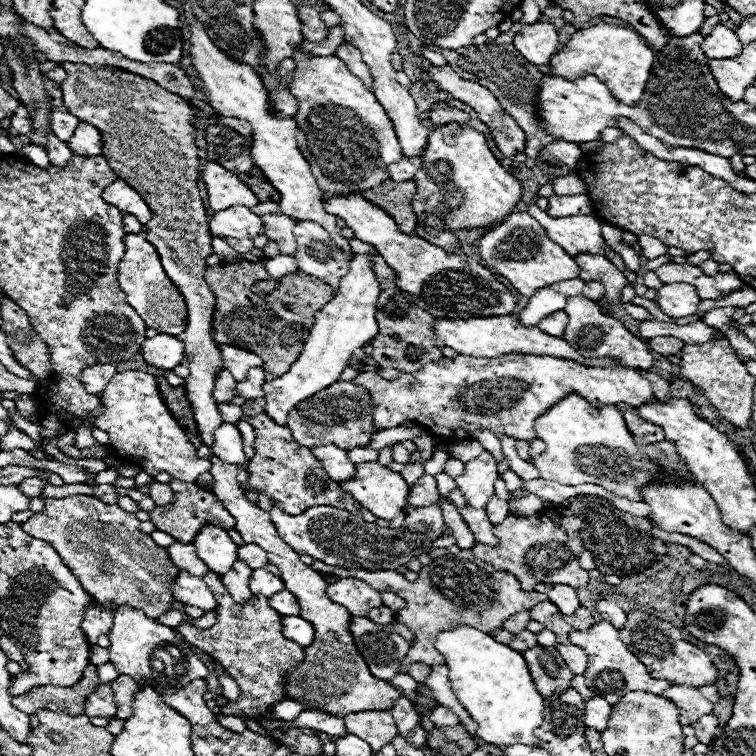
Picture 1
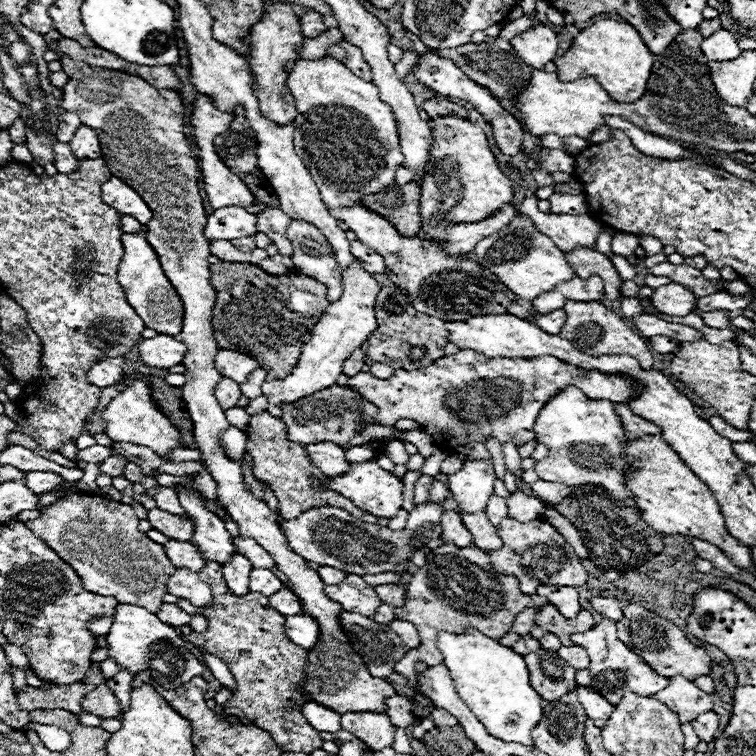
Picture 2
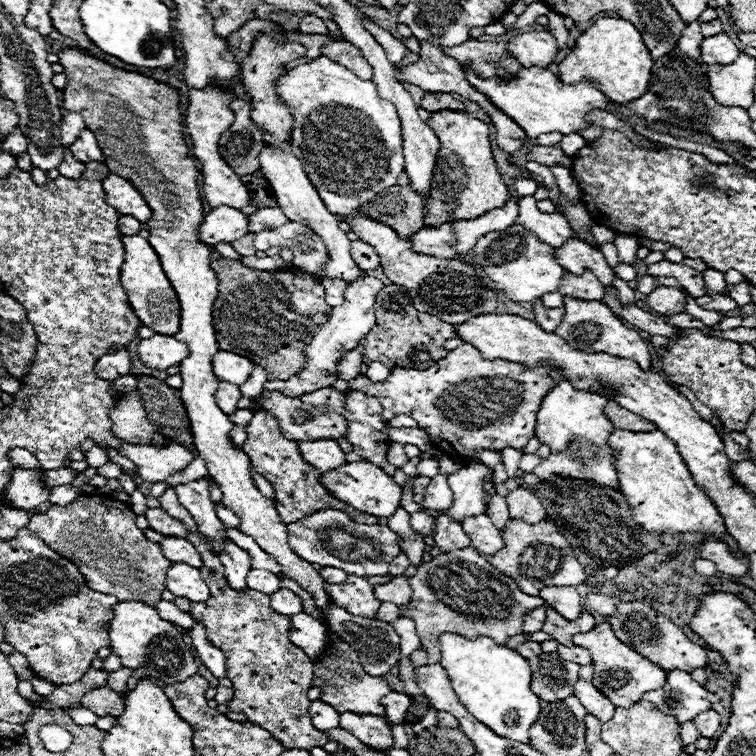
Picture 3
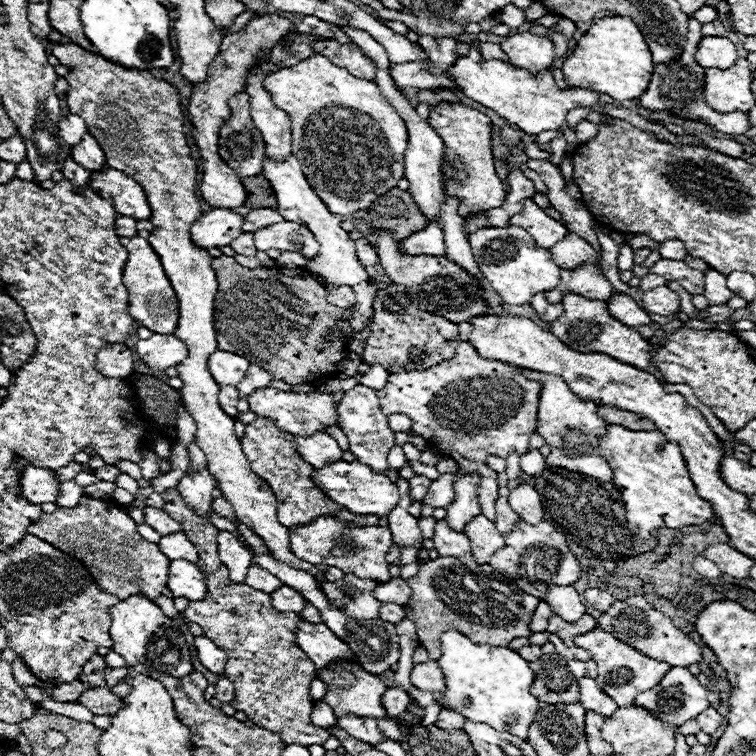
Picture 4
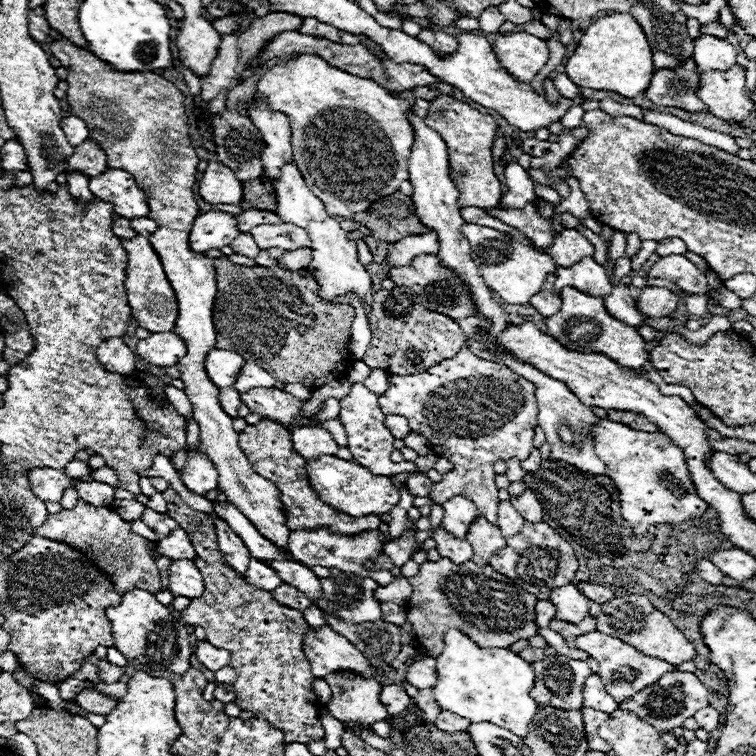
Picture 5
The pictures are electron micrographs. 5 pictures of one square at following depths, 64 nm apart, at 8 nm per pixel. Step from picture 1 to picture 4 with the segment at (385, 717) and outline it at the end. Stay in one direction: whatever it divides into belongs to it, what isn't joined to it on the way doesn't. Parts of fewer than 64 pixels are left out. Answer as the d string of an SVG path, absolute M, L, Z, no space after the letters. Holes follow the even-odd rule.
M342 716L338 720L338 726L342 730L346 730L352 738L356 740L362 740L366 744L376 744L376 742L382 742L386 740L380 730L378 730L378 720L372 720L372 718L356 718L356 716Z

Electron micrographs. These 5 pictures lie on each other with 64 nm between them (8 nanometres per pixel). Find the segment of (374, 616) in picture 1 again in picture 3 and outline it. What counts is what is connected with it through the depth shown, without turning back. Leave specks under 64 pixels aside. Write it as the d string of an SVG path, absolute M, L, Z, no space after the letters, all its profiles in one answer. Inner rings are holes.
M386 602L378 608L378 614L376 614L378 620L384 620L384 622L394 622L400 618L400 606L392 604L392 602Z

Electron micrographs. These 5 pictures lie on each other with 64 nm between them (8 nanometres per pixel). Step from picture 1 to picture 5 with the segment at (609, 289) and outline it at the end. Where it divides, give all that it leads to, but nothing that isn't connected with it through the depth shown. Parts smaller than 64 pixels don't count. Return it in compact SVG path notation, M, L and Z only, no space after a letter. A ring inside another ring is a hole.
M566 228L562 230L550 248L546 248L546 252L550 252L552 260L558 266L572 266L578 260L592 256L594 254L594 246L574 228Z

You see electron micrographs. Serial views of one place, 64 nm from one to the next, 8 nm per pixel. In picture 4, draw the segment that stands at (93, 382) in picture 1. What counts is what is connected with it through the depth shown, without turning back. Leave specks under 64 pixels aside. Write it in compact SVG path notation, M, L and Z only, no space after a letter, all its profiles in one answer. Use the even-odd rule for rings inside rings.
M108 344L98 352L96 366L104 376L126 378L134 372L132 352L128 350L126 344Z

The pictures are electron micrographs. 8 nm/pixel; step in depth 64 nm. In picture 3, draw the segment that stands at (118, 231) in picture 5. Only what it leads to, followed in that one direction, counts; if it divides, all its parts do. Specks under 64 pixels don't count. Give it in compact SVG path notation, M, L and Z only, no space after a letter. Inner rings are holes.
M120 216L118 218L118 230L120 230L120 234L130 236L130 234L134 234L134 232L140 230L140 222L134 220L132 216Z

